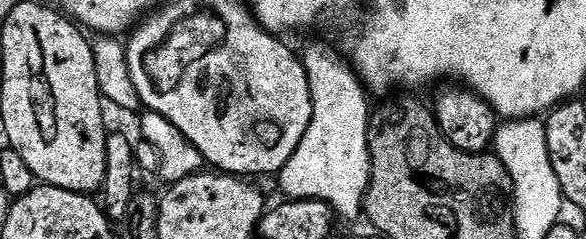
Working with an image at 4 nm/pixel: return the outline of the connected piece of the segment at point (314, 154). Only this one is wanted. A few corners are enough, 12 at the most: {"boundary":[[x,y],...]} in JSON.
{"boundary":[[336,47],[303,52],[313,117],[280,179],[362,215],[370,97]]}

